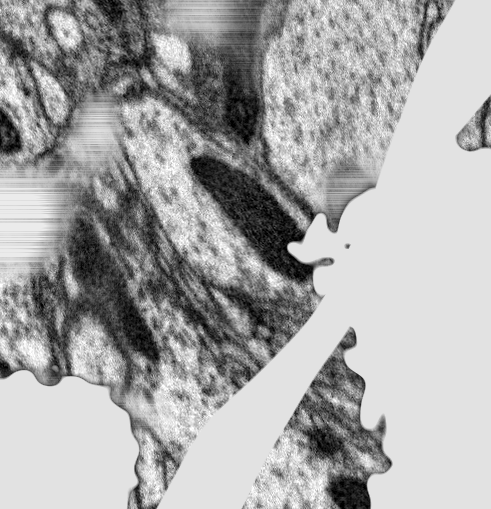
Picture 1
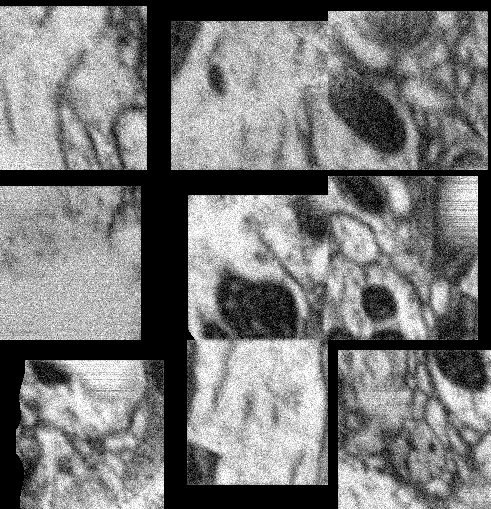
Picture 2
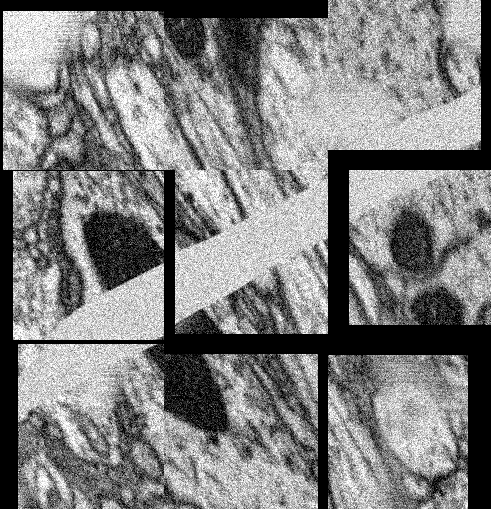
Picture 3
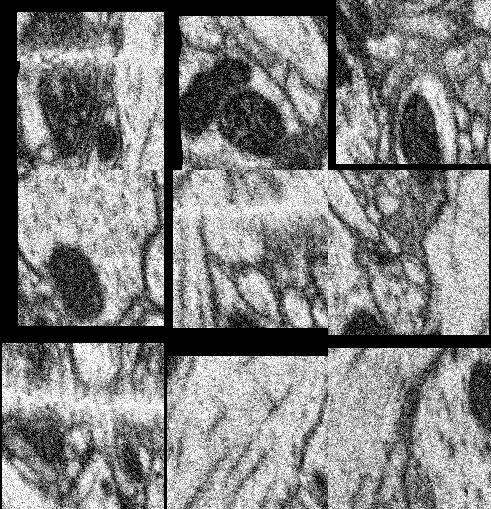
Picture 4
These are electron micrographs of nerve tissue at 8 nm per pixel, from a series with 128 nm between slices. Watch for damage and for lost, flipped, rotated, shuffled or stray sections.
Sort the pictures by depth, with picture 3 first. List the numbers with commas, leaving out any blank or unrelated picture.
3, 1, 2, 4

